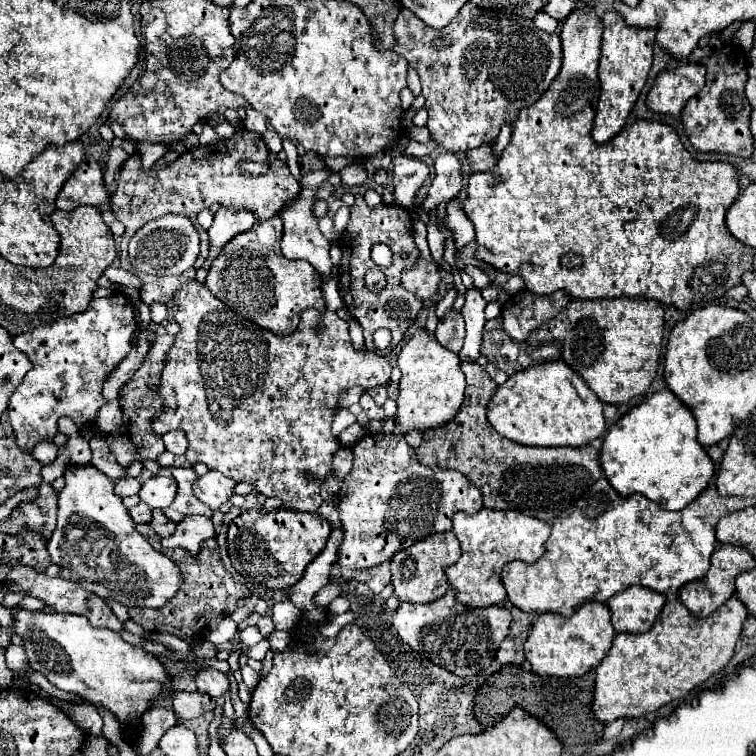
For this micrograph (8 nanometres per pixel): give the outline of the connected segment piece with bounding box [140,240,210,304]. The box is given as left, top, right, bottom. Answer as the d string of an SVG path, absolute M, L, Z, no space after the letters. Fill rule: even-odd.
M202 240L200 256L198 256L196 264L194 264L190 270L182 272L180 276L168 276L168 278L144 276L144 278L142 278L142 290L140 290L142 302L144 302L144 304L152 304L152 302L162 302L162 304L166 304L166 302L174 296L174 292L178 290L180 284L186 284L186 282L190 282L190 280L194 278L196 270L198 270L198 268L204 264L204 260L208 258L208 246L210 246L210 244L204 244L204 240Z

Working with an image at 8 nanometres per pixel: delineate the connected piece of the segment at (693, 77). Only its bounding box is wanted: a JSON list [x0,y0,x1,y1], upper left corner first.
[648,62,706,114]

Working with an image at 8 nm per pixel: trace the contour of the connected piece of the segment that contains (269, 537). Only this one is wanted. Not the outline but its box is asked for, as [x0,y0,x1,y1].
[228,510,332,590]

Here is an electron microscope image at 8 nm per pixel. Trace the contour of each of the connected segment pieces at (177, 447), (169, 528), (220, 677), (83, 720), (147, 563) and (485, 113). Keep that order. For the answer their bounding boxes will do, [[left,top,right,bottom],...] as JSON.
[[162,430,188,456],[150,508,176,538],[196,668,230,698],[70,704,102,736],[48,464,182,606],[394,2,562,154]]

